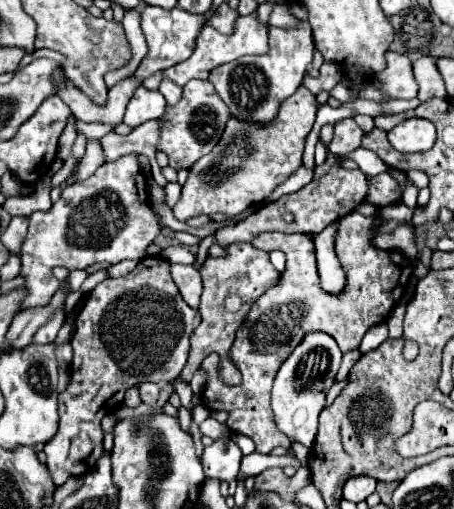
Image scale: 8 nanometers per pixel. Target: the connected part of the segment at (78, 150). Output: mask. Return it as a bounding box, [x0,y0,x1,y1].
[71,133,87,172]

